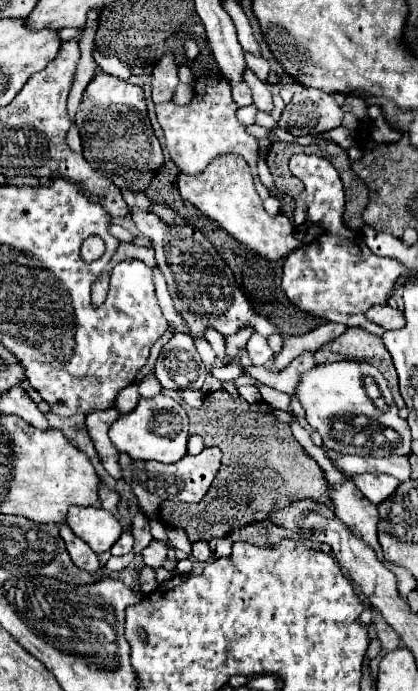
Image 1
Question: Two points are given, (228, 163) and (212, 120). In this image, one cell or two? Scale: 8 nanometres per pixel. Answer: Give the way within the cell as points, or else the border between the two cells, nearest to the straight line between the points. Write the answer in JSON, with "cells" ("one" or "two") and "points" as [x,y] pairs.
{"cells":"two","points":[[180,171],[185,174],[200,174],[213,161],[213,158],[228,153],[242,156],[250,166],[257,194],[264,201]]}

